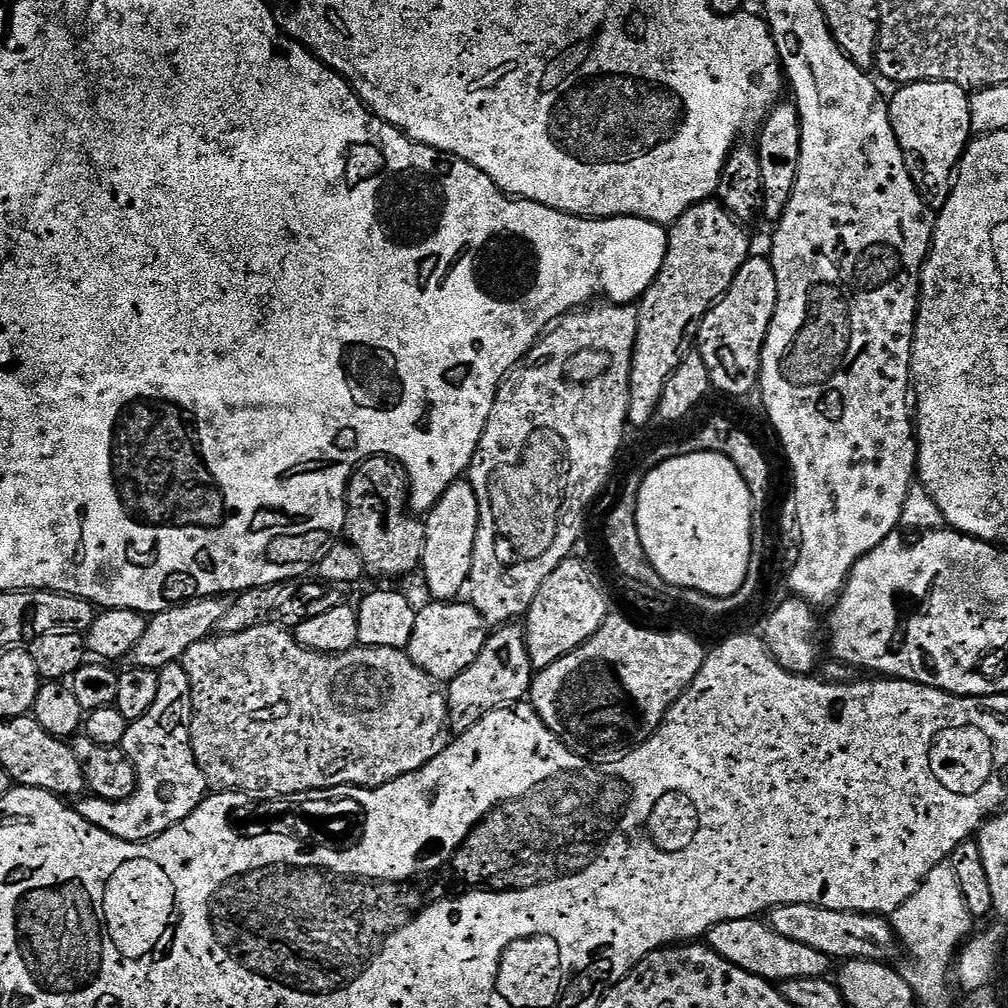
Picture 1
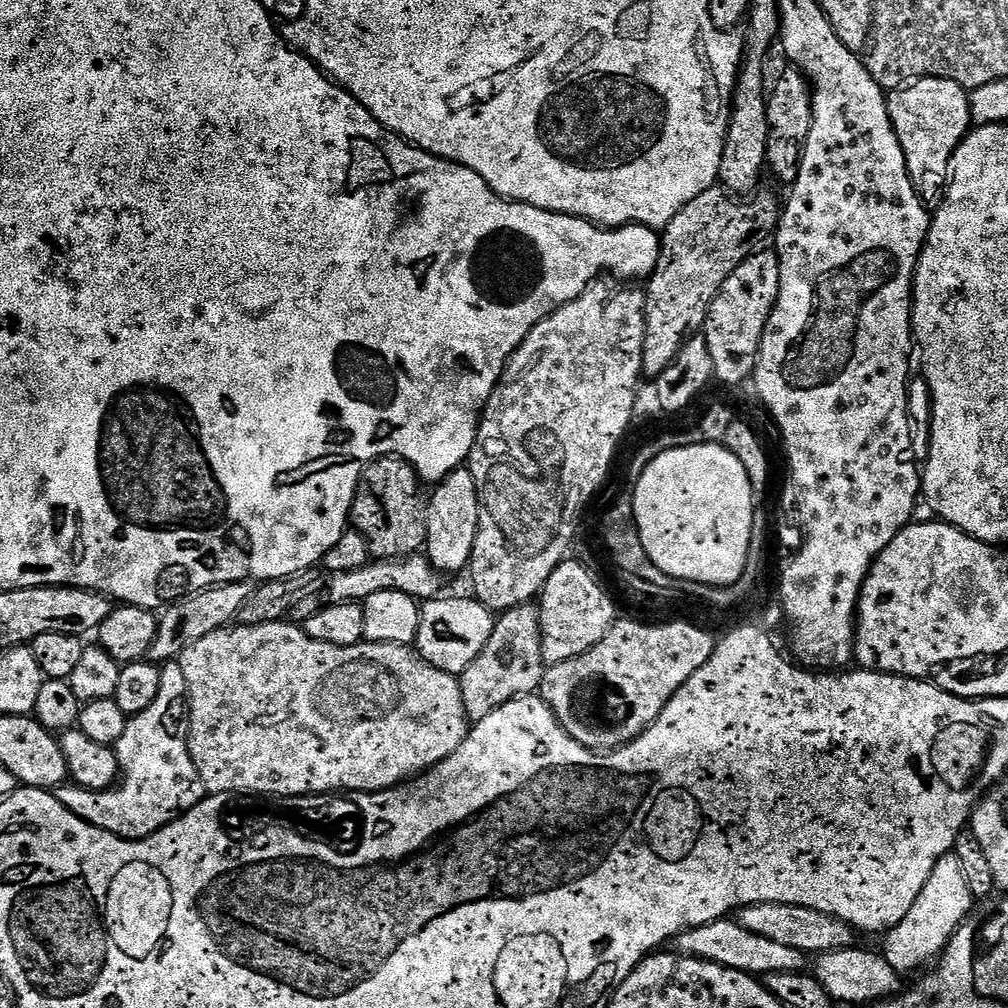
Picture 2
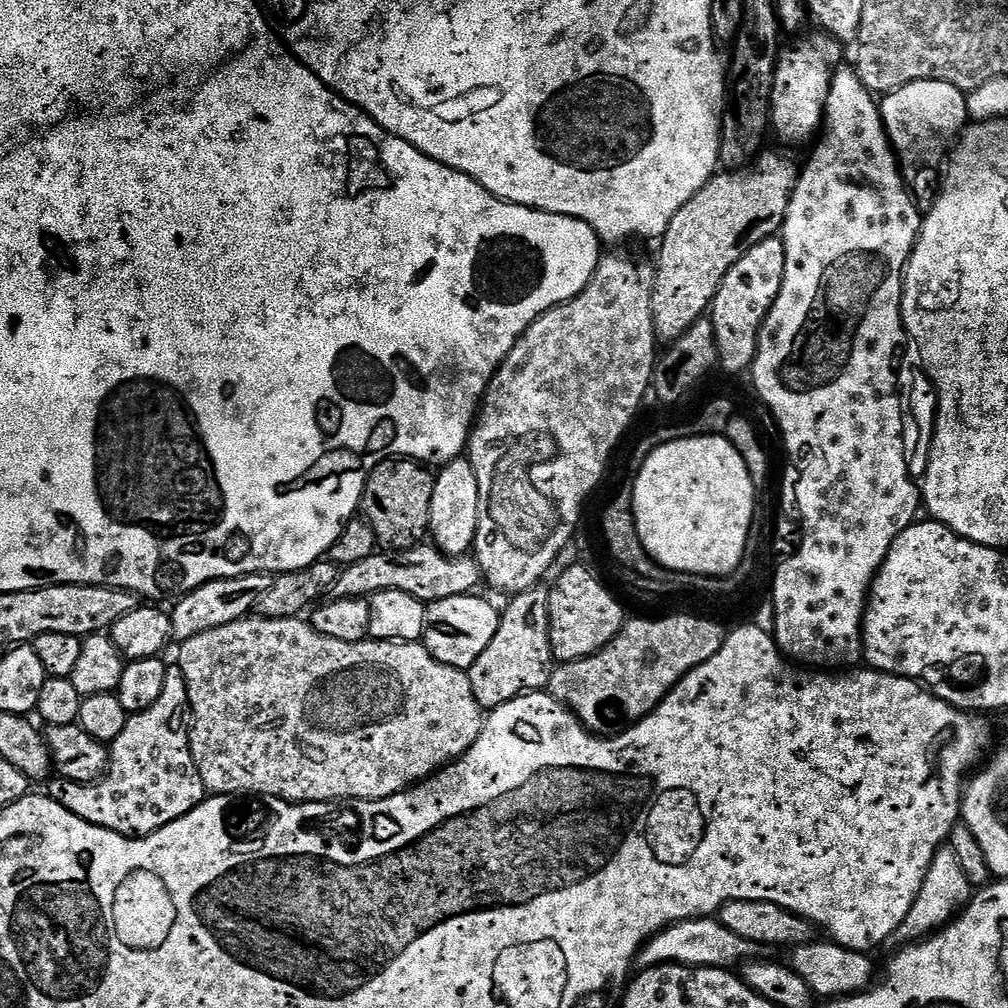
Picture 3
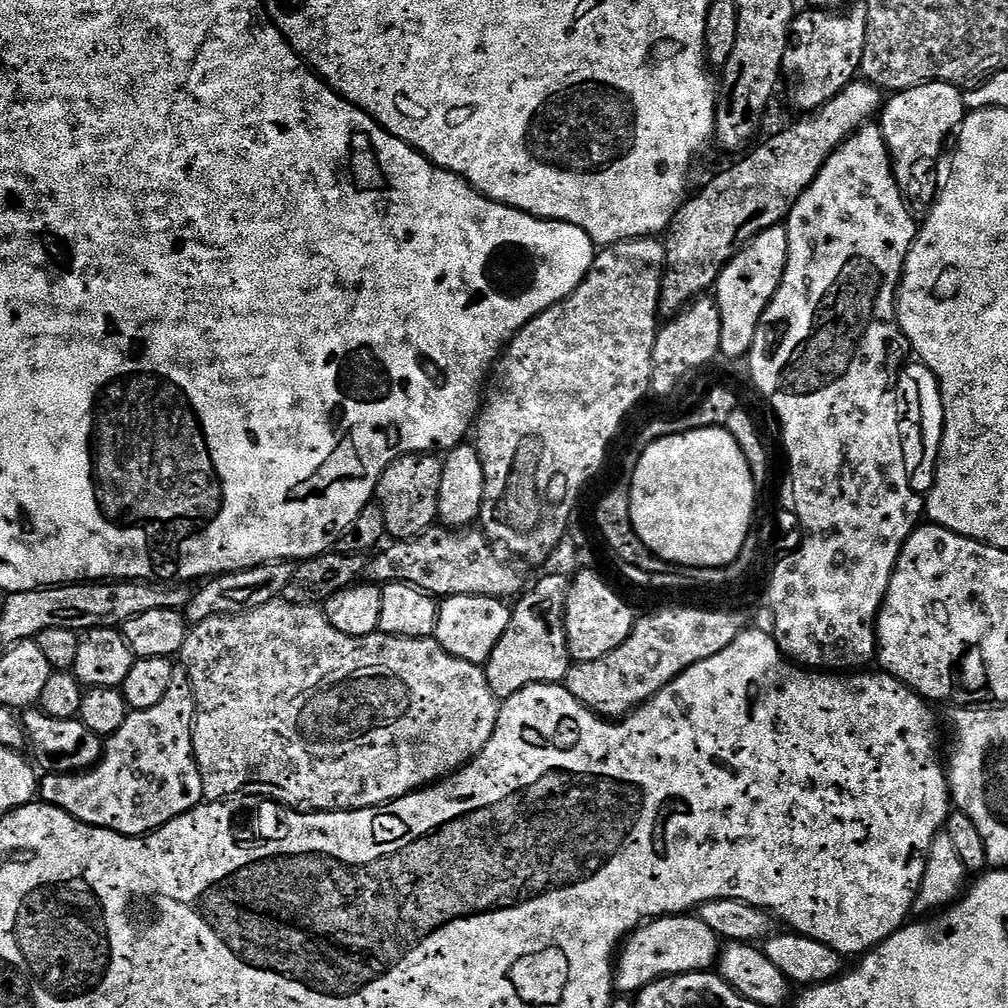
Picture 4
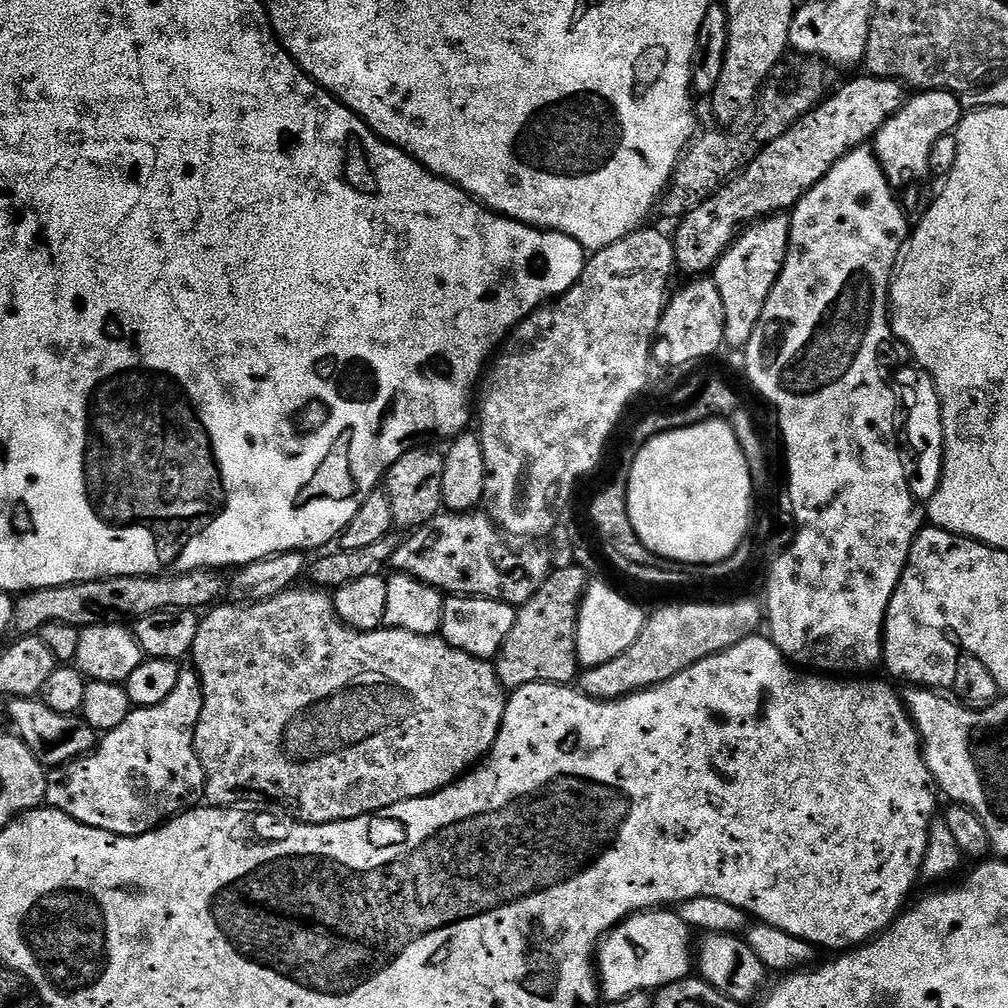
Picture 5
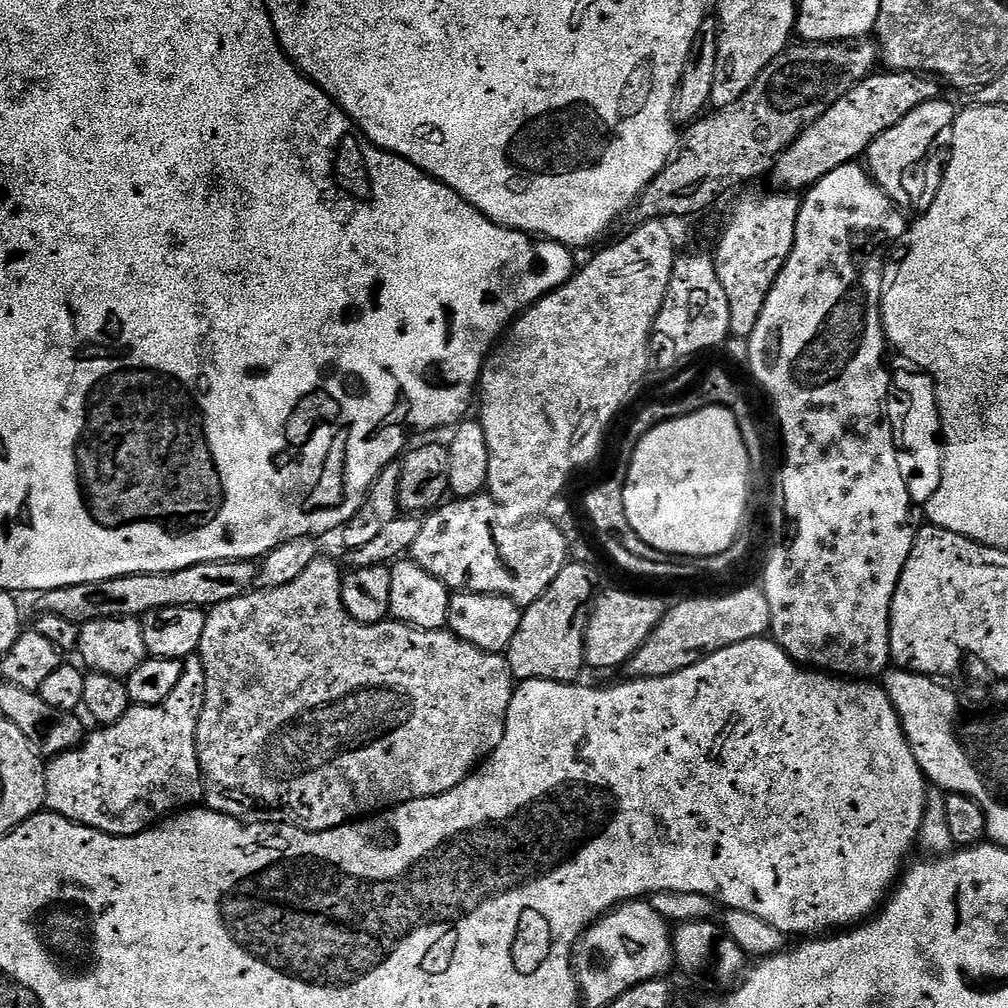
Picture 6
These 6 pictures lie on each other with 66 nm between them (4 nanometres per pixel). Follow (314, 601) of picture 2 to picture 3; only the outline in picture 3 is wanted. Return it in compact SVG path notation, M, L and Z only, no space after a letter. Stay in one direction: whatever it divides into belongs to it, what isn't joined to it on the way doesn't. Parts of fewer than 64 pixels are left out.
M421 542L401 552L378 550L370 558L362 558L362 562L349 564L341 571L338 582L334 582L330 591L331 599L371 598L382 590L402 590L402 594L410 594L414 598L430 605L435 600L467 596L481 587L480 567L471 555L448 556L431 542Z

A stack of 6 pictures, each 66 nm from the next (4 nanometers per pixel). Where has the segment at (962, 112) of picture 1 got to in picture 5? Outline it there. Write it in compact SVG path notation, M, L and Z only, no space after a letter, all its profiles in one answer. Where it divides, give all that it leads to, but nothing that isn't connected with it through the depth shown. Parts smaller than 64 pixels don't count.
M920 90L913 96L916 96L913 100L912 97L905 99L904 105L876 131L874 137L875 154L889 184L896 190L906 187L919 172L927 170L936 143L947 132L948 135L955 133L962 119L960 96L957 93Z

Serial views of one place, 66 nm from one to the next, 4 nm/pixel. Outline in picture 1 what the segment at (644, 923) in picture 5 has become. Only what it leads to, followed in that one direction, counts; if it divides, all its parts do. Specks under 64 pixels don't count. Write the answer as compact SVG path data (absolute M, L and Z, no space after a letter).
M760 918L731 920L714 926L706 937L708 947L728 962L746 970L763 980L783 982L785 980L805 980L811 976L824 978L829 975L830 957L814 946L804 946L790 938L782 938L767 922Z

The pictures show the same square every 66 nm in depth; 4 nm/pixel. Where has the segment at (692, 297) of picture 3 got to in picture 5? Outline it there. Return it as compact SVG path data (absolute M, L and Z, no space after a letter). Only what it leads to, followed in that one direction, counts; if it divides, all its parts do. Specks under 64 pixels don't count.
M863 75L821 100L802 119L794 122L786 134L774 138L774 142L763 148L743 170L713 196L706 198L706 202L683 216L674 231L674 243L676 268L684 271L685 277L700 278L711 273L721 254L745 225L795 208L796 203L841 158L856 148L865 147L875 137L876 131L904 105L906 88L901 81Z

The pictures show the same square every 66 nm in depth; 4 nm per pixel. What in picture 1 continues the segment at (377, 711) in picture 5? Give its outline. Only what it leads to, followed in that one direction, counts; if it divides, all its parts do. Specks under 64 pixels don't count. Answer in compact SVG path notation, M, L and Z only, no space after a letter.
M276 622L254 626L254 630L242 630L242 634L213 634L202 642L194 642L186 650L182 661L186 674L190 678L192 691L192 749L194 758L208 779L209 789L217 792L246 792L249 794L267 794L272 798L296 798L299 792L316 794L321 790L337 788L349 784L355 788L377 788L394 778L402 778L411 772L417 772L426 762L433 760L446 743L444 732L448 728L448 697L445 689L430 678L408 657L407 651L399 648L366 648L357 646L337 656L327 656L304 648L289 629Z

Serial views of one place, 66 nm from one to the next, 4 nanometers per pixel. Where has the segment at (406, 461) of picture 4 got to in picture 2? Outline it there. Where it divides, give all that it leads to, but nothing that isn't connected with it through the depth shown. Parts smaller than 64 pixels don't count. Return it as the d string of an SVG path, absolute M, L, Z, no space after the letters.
M381 456L363 465L352 503L350 524L366 538L369 553L381 560L417 555L428 543L428 501L425 485L412 465L399 456Z

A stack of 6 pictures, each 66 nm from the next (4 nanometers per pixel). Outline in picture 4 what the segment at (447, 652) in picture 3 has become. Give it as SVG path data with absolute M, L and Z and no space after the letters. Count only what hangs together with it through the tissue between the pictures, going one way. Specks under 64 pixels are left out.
M450 596L441 599L436 609L434 639L454 658L483 666L494 646L498 646L498 638L502 638L511 617L511 607L503 599L494 596Z

